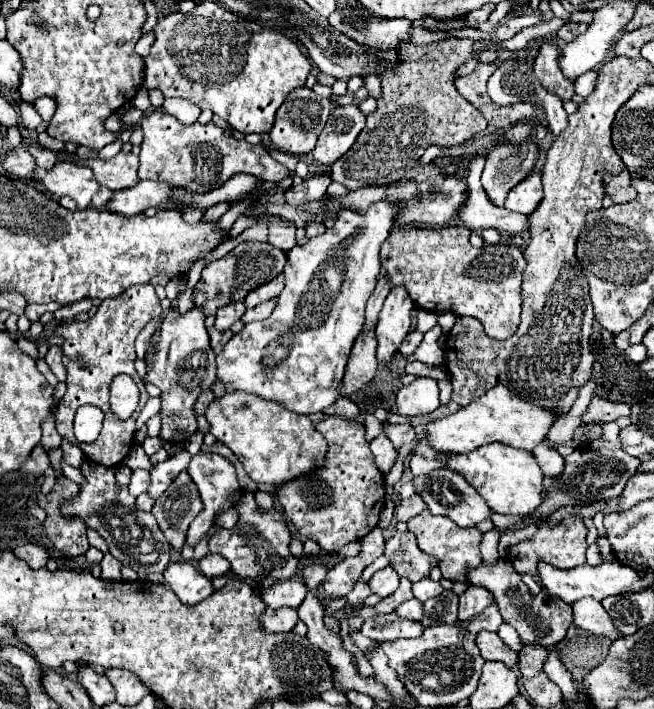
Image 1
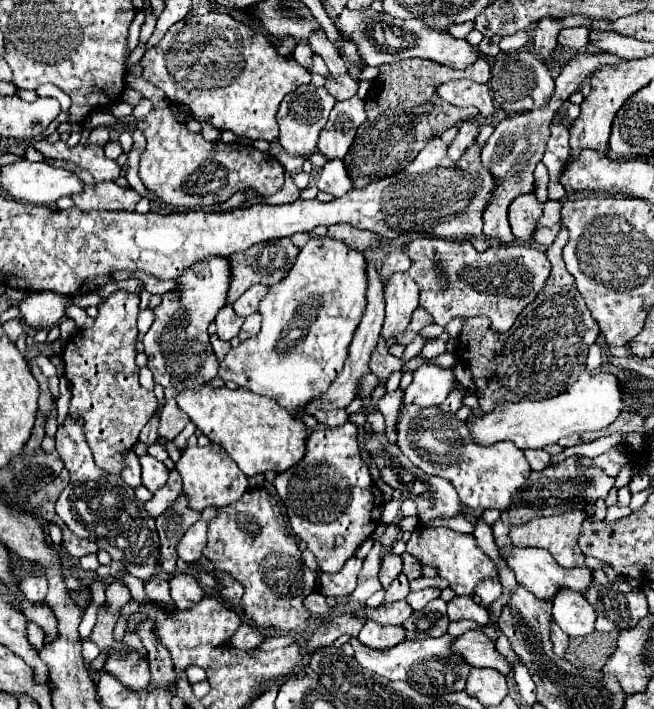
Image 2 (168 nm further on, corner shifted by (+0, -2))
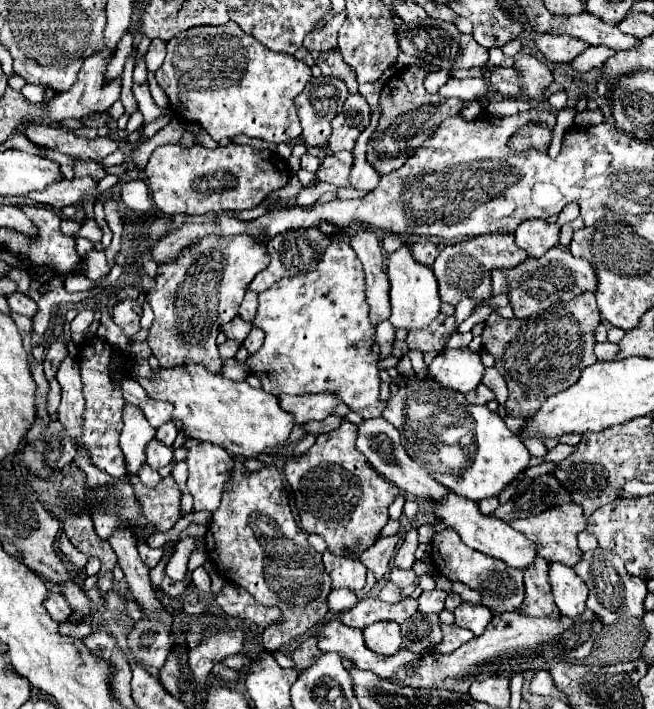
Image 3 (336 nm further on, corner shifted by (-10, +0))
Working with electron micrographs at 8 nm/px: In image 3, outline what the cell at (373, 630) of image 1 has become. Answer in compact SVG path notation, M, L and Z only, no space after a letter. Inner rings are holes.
M390 622L370 624L370 626L366 626L366 630L362 630L362 634L364 634L366 646L376 654L390 656L400 650L402 632L400 632L398 624L390 624Z

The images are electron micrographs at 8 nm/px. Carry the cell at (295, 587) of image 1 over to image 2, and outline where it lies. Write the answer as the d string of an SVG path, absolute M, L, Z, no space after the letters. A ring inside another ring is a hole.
M320 592L308 594L308 596L302 600L302 604L304 604L304 608L306 608L312 616L322 616L322 614L326 614L326 612L330 610L328 604L326 604L326 596L322 596Z

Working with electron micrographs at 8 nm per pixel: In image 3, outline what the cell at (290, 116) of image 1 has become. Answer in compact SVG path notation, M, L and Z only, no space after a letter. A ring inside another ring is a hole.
M318 76L312 78L304 92L294 100L302 124L300 140L306 146L322 148L330 134L330 122L342 112L348 98L348 88L338 76Z

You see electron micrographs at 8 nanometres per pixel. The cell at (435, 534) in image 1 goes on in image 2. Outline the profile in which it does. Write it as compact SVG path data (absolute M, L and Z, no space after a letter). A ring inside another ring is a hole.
M422 526L414 528L410 540L406 542L406 552L416 556L422 564L434 566L438 570L438 574L450 582L450 588L458 596L474 594L476 582L480 582L484 578L490 578L490 576L498 578L494 562L478 548L476 538L472 534L460 534L460 532L444 528L444 526L438 526L438 528L424 526L424 530L422 530Z

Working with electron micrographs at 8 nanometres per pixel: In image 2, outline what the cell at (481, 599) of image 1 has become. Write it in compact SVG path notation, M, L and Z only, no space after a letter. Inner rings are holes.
M454 596L448 602L448 618L450 620L474 620L478 624L488 622L488 612L474 602L472 596Z

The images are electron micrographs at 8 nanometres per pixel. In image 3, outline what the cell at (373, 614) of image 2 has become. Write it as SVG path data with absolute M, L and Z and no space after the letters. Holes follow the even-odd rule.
M364 598L352 610L340 614L340 622L350 628L366 628L374 622L396 622L402 624L406 618L414 616L418 610L418 602L414 598L404 598L398 604L386 604L380 598Z

